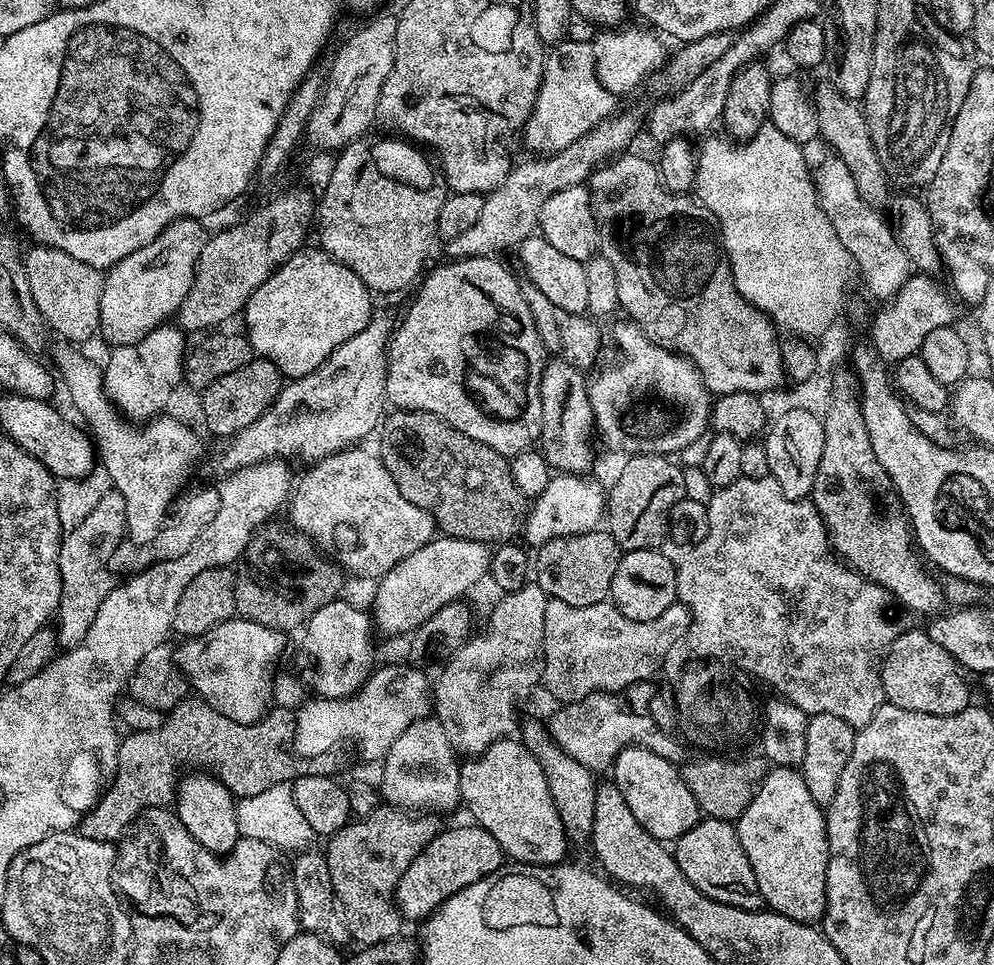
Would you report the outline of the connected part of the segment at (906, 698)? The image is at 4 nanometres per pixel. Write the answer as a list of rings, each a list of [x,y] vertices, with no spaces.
[[[901,631],[896,641],[891,644],[884,654],[884,663],[880,670],[884,698],[887,703],[902,706],[902,710],[914,710],[918,714],[938,714],[949,716],[958,714],[963,708],[969,707],[968,684],[964,681],[965,673],[949,652],[942,650],[938,642],[927,631],[908,632]]]

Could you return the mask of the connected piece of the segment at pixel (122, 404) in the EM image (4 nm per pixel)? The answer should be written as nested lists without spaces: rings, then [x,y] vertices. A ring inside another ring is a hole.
[[[171,323],[160,325],[136,344],[122,344],[111,349],[108,361],[103,361],[104,393],[129,421],[147,422],[159,417],[172,400],[176,387],[181,387],[184,375],[186,333]]]

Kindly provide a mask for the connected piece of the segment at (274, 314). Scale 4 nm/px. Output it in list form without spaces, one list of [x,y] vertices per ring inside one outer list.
[[[308,246],[295,252],[273,272],[270,279],[262,282],[258,290],[254,290],[254,294],[248,299],[248,305],[244,307],[242,321],[248,327],[246,335],[252,344],[253,353],[269,360],[285,377],[295,378],[321,368],[338,346],[350,342],[354,334],[358,334],[369,324],[374,315],[372,299],[373,293],[364,285],[362,278],[354,274],[354,270],[342,266],[319,247]]]

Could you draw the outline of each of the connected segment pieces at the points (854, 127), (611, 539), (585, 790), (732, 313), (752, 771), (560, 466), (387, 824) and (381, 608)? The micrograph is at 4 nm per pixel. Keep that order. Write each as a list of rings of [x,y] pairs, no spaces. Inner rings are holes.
[[[830,82],[818,85],[816,92],[814,88],[814,99],[818,114],[819,139],[830,144],[835,155],[839,156],[842,162],[846,162],[846,168],[850,170],[850,174],[854,174],[858,194],[862,194],[867,204],[877,210],[887,209],[890,204],[890,177],[878,158],[878,150],[874,150],[874,138],[870,134],[868,117],[864,115],[863,107],[857,101],[843,96]]]
[[[608,530],[578,533],[576,536],[558,537],[537,547],[534,552],[534,580],[542,591],[553,600],[561,600],[570,606],[594,606],[609,599],[614,574],[622,555],[621,541]]]
[[[528,720],[524,724],[523,721],[522,732],[523,728],[522,742],[530,750],[530,754],[534,754],[534,758],[538,758],[538,762],[546,774],[550,798],[554,798],[554,806],[560,811],[569,841],[591,841],[592,827],[594,826],[594,802],[598,787],[598,780],[592,777],[595,776],[593,769],[582,766],[582,762],[570,758],[570,754],[563,752],[543,723],[539,724],[536,720]]]
[[[621,154],[611,162],[605,162],[588,177],[586,187],[588,193],[592,196],[592,213],[596,219],[596,234],[598,237],[598,252],[606,258],[606,262],[610,262],[610,266],[614,266],[614,275],[618,277],[618,302],[622,312],[625,312],[627,319],[636,327],[643,330],[655,344],[661,344],[663,348],[669,352],[683,353],[689,360],[694,362],[694,366],[702,374],[702,378],[706,382],[708,391],[716,396],[725,396],[731,392],[754,392],[757,394],[765,394],[771,388],[776,388],[780,383],[785,383],[784,363],[782,362],[782,354],[780,353],[781,341],[776,340],[778,337],[778,329],[763,312],[758,311],[750,302],[746,302],[746,298],[742,298],[738,294],[738,290],[732,281],[732,271],[728,265],[727,259],[720,258],[716,264],[716,256],[712,252],[708,252],[708,224],[710,228],[710,217],[708,211],[705,210],[703,204],[691,195],[683,192],[669,192],[665,188],[664,183],[660,180],[660,169],[655,163],[652,164],[644,156],[628,156],[629,154]]]
[[[703,754],[689,760],[680,768],[680,777],[686,782],[694,802],[698,802],[701,813],[713,820],[739,820],[740,815],[750,806],[760,784],[768,776],[770,764],[763,755],[740,756],[731,760],[726,754]]]
[[[559,358],[549,359],[542,370],[542,430],[538,444],[549,466],[557,473],[584,474],[592,464],[594,421],[584,376],[581,369]]]
[[[400,806],[383,807],[374,809],[365,820],[353,819],[327,841],[326,871],[334,886],[338,902],[342,902],[342,911],[346,913],[349,937],[353,941],[357,940],[357,945],[360,946],[381,944],[387,940],[397,939],[401,935],[402,917],[399,908],[396,907],[396,887],[402,874],[406,874],[410,862],[418,858],[420,850],[425,848],[442,828],[439,815],[421,814],[419,811],[405,810]]]
[[[441,535],[429,540],[414,550],[414,554],[398,562],[386,575],[379,577],[377,584],[380,585],[376,588],[370,611],[375,627],[380,627],[388,638],[400,638],[408,634],[411,628],[419,629],[448,603],[467,597],[467,592],[483,576],[485,579],[491,573],[492,553],[489,545],[466,538]]]

